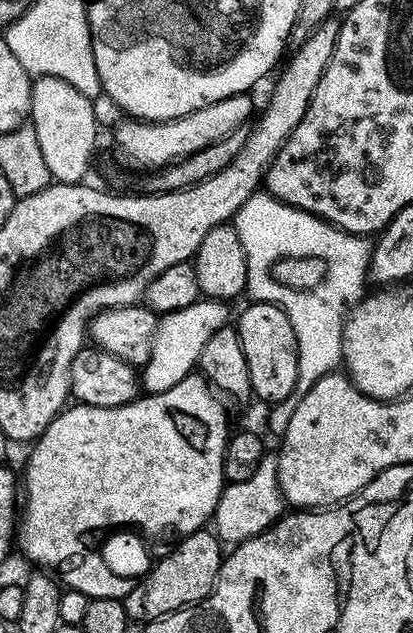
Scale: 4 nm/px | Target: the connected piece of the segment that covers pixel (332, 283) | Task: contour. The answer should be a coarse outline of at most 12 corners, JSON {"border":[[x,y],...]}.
{"border":[[266,192],[233,225],[246,297],[297,332],[295,394],[340,365],[372,243]]}

